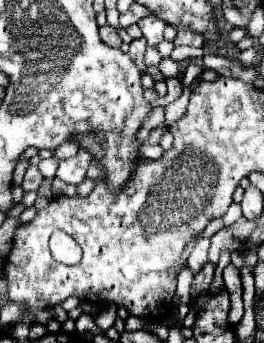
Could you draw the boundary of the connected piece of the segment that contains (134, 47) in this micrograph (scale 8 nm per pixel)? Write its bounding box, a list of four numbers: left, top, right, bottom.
[129,37,147,71]

